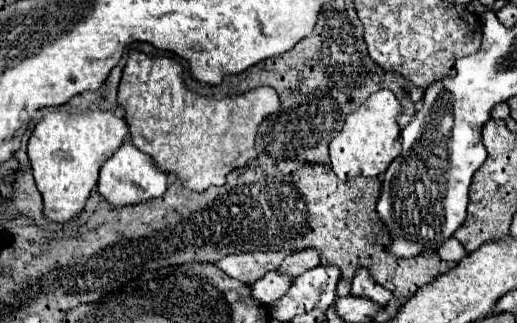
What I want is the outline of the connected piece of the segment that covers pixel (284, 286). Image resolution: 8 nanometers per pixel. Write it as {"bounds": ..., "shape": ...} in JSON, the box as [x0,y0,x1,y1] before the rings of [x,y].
{"bounds":[249,271,293,305],"shape":[[[277,271],[267,273],[263,279],[255,281],[249,289],[251,289],[251,297],[259,303],[271,305],[273,301],[277,301],[281,295],[285,295],[285,291],[289,289],[293,277],[285,277]]]}

